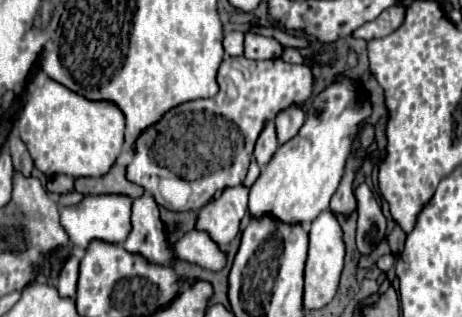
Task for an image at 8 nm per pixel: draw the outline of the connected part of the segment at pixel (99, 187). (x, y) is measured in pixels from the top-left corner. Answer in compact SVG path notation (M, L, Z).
M124 154L118 158L118 162L112 166L112 170L106 176L78 178L76 190L82 194L124 194L130 198L138 198L144 194L144 188L126 178L126 166L128 166L128 156Z

